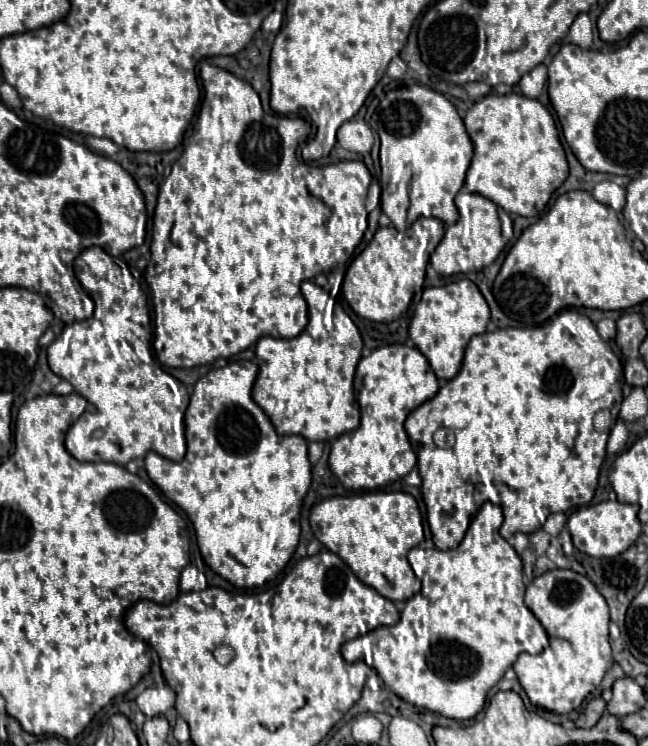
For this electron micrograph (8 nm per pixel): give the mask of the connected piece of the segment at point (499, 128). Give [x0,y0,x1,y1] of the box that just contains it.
[464,93,568,217]

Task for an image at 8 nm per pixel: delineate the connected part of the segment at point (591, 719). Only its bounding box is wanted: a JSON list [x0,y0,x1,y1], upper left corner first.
[574,697,606,729]

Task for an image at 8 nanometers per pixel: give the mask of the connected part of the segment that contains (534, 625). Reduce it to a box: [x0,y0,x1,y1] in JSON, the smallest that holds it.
[342,503,548,721]

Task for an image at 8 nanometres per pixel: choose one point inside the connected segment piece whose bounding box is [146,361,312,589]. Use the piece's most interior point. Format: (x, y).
(242, 484)

